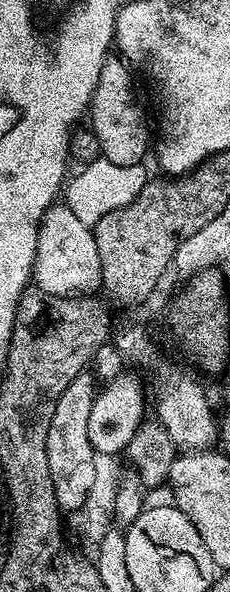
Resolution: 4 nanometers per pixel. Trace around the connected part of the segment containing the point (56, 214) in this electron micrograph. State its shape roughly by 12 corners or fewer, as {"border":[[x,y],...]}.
{"border":[[66,204],[40,221],[35,288],[101,288],[96,234]]}

